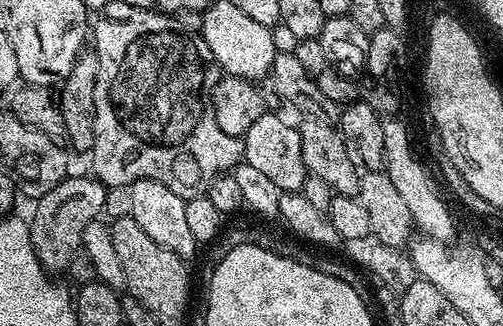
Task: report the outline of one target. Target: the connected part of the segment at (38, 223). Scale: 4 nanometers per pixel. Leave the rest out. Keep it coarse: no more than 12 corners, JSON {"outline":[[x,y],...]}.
{"outline":[[68,176],[33,203],[32,248],[47,272],[75,265],[108,187]]}

